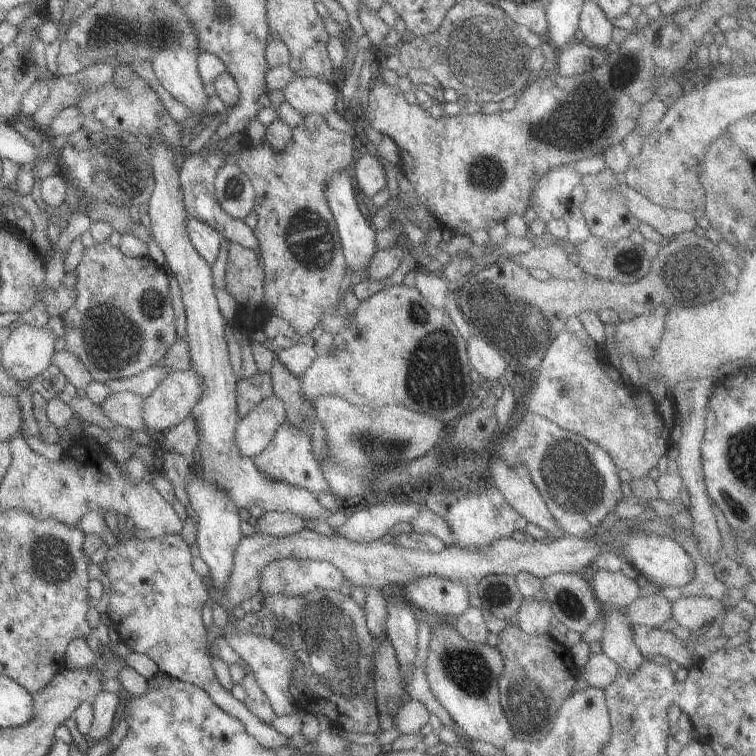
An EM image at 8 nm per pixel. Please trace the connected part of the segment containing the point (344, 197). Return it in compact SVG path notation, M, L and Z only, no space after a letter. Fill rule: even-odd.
M344 170L335 175L325 189L325 196L337 227L337 234L346 267L350 268L352 273L354 273L367 271L368 264L377 250L375 244L377 232L369 222L366 222L358 208L351 178L352 173L350 170Z

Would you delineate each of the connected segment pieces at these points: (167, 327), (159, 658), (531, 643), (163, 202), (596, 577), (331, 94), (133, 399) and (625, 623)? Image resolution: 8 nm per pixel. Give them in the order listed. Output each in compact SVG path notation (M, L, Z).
M94 242L83 251L75 269L76 302L60 317L64 322L64 351L74 354L84 364L94 381L107 384L120 378L131 378L158 365L177 340L175 315L169 296L169 276L163 266L148 255L126 257L114 242Z
M178 533L147 538L135 534L126 540L118 542L110 547L106 555L106 576L110 580L110 595L107 614L112 624L116 627L119 640L125 642L130 650L149 656L161 674L172 676L199 686L224 712L238 718L243 723L246 732L256 738L258 744L264 748L277 750L280 747L290 745L290 736L278 734L272 725L258 720L248 707L232 696L230 690L226 690L216 678L212 668L210 652L207 648L207 627L202 622L202 608L209 601L209 591L202 577L192 568L193 556L190 546L184 542L184 538Z
M508 622L506 628L498 635L500 639L496 648L501 653L504 662L499 677L499 702L502 711L516 739L536 743L545 736L546 730L554 720L562 702L573 694L578 669L574 662L571 662L570 648L559 644L549 632L541 636L528 636L528 634L521 632L516 624Z
M159 139L151 143L151 164L155 184L147 203L148 216L152 224L150 229L152 242L161 249L165 264L179 283L181 300L185 307L185 340L189 343L191 368L202 378L204 388L201 400L191 413L198 424L199 444L189 461L195 466L199 475L226 490L228 497L233 500L238 509L259 507L264 512L289 513L306 522L315 519L324 521L333 512L320 504L316 494L277 479L267 478L255 466L252 459L241 456L234 447L233 431L240 420L235 394L237 378L229 361L225 338L226 322L217 304L212 266L198 255L186 231L187 213L179 184L179 172L174 164L176 153Z
M593 569L590 586L598 602L612 607L627 606L640 595L637 580L626 578L620 571L606 572L603 569Z
M315 77L295 78L283 89L285 100L303 116L325 116L335 109L336 88Z
M129 391L110 393L98 406L114 425L121 425L132 431L143 431L143 405L145 398Z
M611 613L602 634L602 652L618 664L621 672L632 675L644 662L644 656L634 645L632 625L621 613Z

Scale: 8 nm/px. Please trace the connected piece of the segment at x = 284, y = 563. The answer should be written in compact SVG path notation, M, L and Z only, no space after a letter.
M312 559L272 561L260 572L259 591L264 596L305 596L321 589L339 590L345 578L332 563Z

